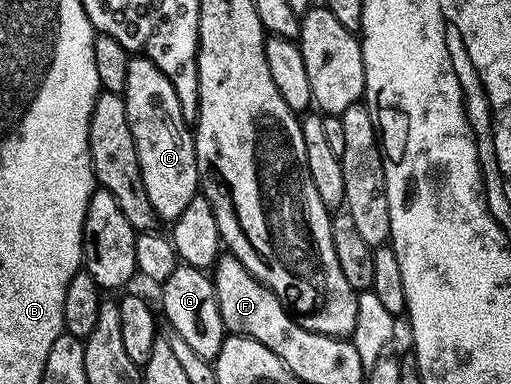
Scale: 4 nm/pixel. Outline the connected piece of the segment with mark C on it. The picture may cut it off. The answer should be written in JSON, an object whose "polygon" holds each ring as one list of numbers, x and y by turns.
{"polygon":[[142,54,133,55,128,61,122,95,126,122,130,122,130,134,134,134,134,150,138,154,138,170,142,170,146,198,150,198,150,206,154,206,161,221,177,220,200,187,196,141,190,121,182,114,182,106,178,106,178,94,174,94,170,78]]}

